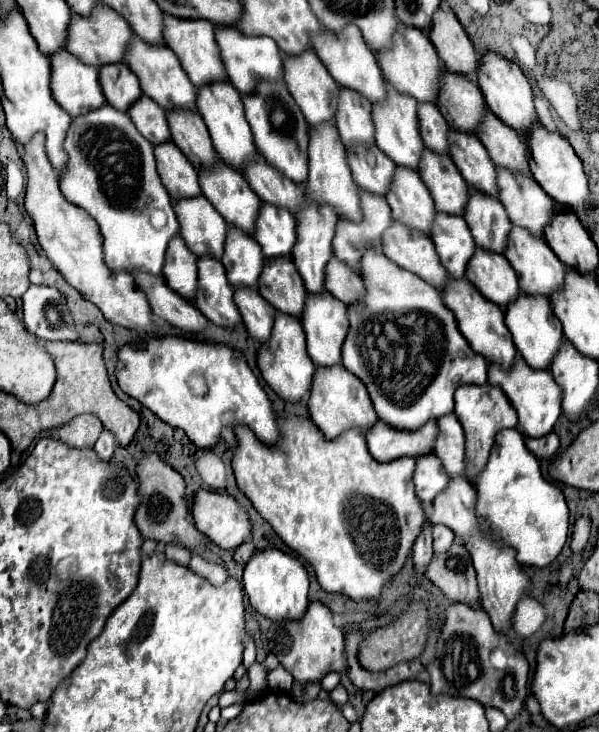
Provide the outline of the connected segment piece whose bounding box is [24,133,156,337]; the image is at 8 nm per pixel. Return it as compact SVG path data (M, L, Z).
M40 133L32 137L32 145L26 145L24 165L28 171L26 211L34 221L38 243L54 265L54 269L62 273L62 277L74 289L78 289L84 299L94 303L102 311L106 321L110 321L112 325L126 327L130 331L138 331L140 335L154 337L156 323L152 319L152 309L144 291L134 283L132 277L124 277L124 273L110 273L104 265L100 233L96 233L96 221L92 221L88 213L84 213L80 207L70 205L60 193L58 175L44 153L44 137L40 137Z

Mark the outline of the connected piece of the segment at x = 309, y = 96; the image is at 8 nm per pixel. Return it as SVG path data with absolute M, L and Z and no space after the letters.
M308 53L308 57L286 57L286 85L292 93L294 101L304 113L304 119L310 127L318 127L324 123L334 123L338 101L340 101L340 87L332 81L324 63L316 57L316 53Z

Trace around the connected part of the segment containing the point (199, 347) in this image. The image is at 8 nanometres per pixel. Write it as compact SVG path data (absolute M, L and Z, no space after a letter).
M156 337L148 339L144 349L138 349L134 345L124 345L118 353L120 369L116 373L120 389L138 399L144 407L148 407L152 413L156 413L162 421L168 425L182 429L186 437L198 447L198 449L212 449L222 439L222 429L230 427L236 429L240 425L248 427L264 445L274 447L280 441L280 429L276 423L274 407L266 395L266 391L260 387L256 375L248 367L242 353L226 347L226 345L214 345L214 343L198 343L188 341L180 337Z

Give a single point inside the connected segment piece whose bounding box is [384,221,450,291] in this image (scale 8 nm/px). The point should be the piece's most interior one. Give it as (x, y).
(416, 254)

